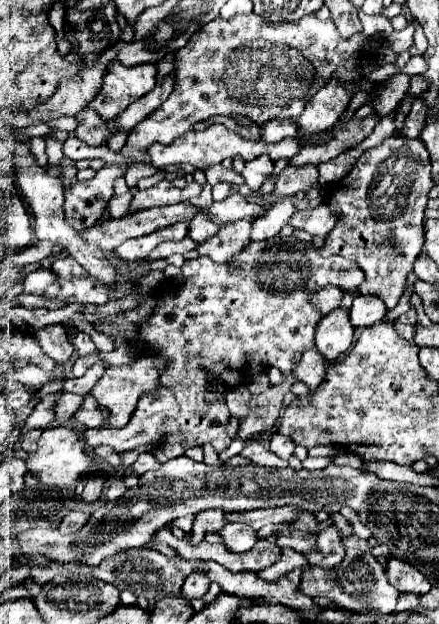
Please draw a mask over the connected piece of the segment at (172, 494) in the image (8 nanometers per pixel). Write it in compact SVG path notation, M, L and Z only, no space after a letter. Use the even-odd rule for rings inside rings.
M176 457L166 461L160 471L148 471L140 477L140 483L134 489L128 489L122 499L100 503L96 513L108 513L98 519L90 515L88 523L78 531L68 535L60 535L56 527L46 529L28 529L18 535L20 549L24 555L42 553L54 561L74 561L86 565L98 565L102 559L130 547L142 547L152 541L152 533L170 521L196 515L204 509L220 509L220 511L252 511L280 505L298 505L304 511L316 513L336 513L342 507L352 507L358 511L366 505L374 485L382 479L376 473L354 469L354 467L338 467L330 465L324 471L294 471L292 467L262 467L256 463L242 467L208 467L204 463L196 463L188 457Z

